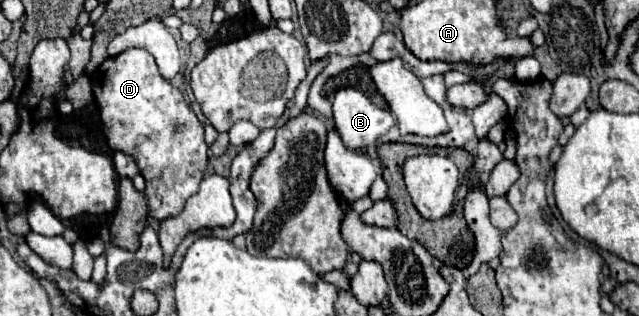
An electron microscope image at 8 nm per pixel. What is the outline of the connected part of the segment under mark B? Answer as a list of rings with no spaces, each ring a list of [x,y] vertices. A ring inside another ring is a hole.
[[[342,88],[332,102],[334,128],[350,150],[366,150],[390,130],[394,118],[388,110],[374,106],[362,92]]]

